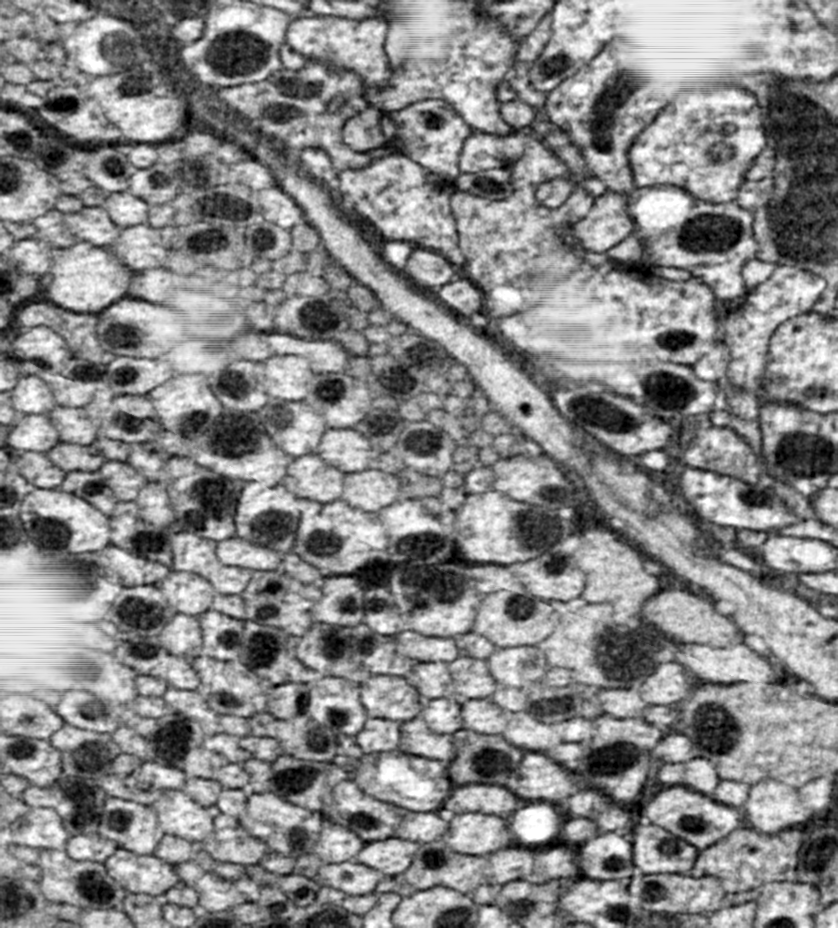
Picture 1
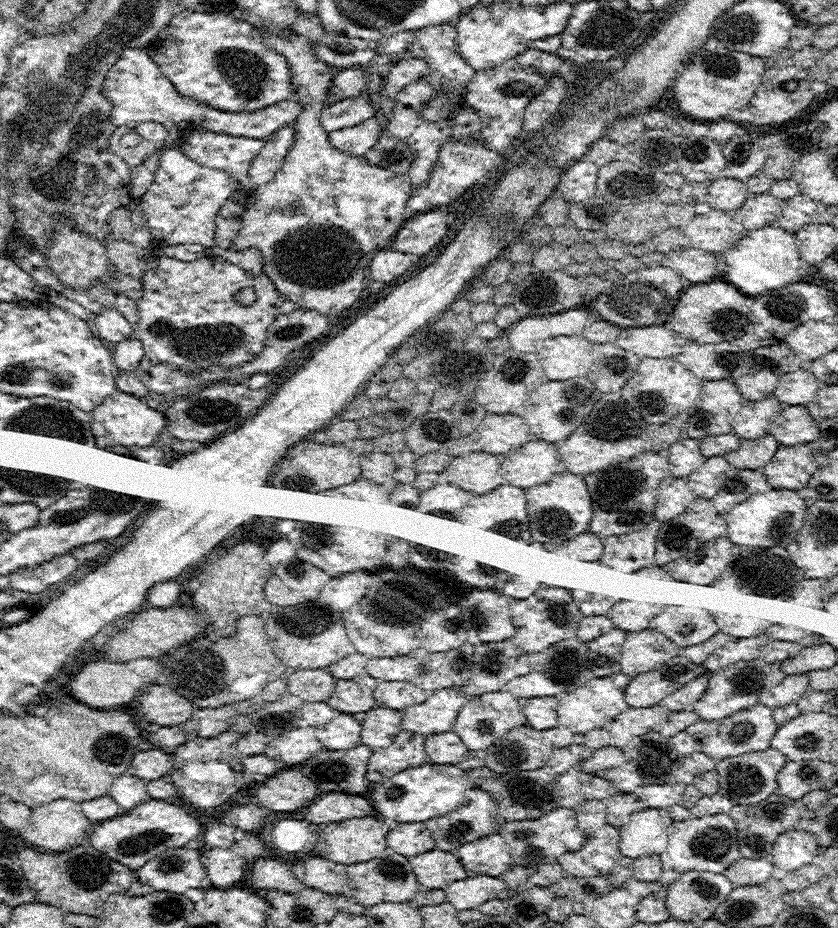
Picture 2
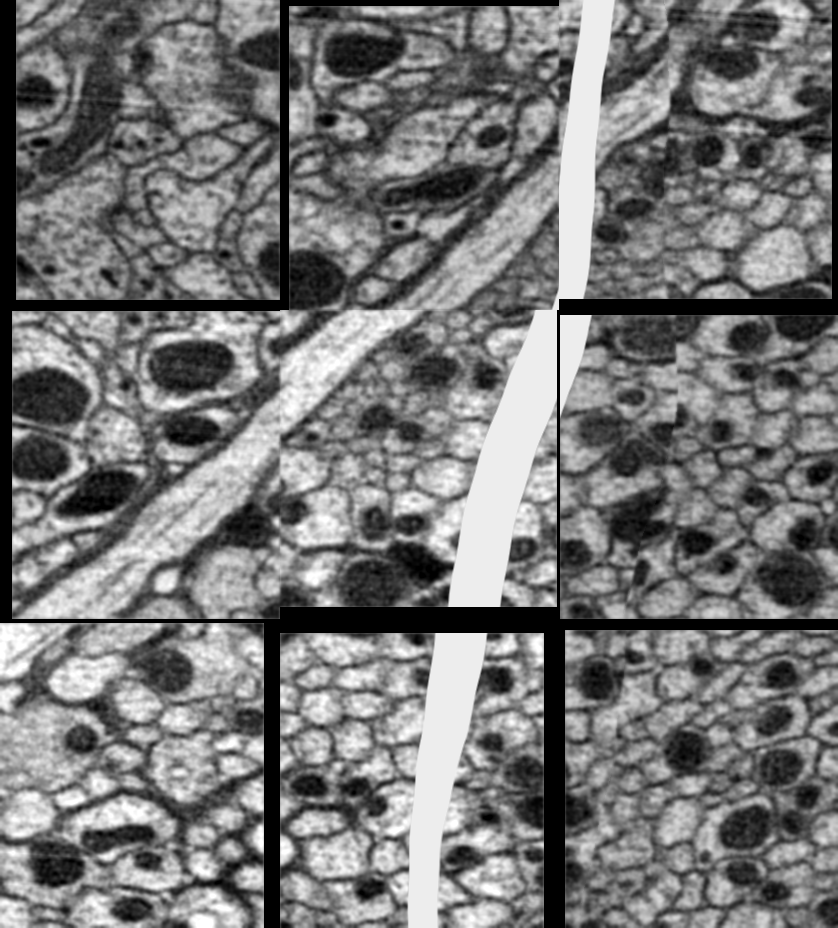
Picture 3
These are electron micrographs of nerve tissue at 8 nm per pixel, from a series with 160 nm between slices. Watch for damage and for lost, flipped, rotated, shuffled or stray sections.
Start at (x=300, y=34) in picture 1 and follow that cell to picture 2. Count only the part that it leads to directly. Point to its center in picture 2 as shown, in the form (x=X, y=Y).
(x=487, y=36)

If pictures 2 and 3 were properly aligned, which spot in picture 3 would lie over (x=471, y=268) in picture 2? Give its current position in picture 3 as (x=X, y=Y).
(x=453, y=298)

